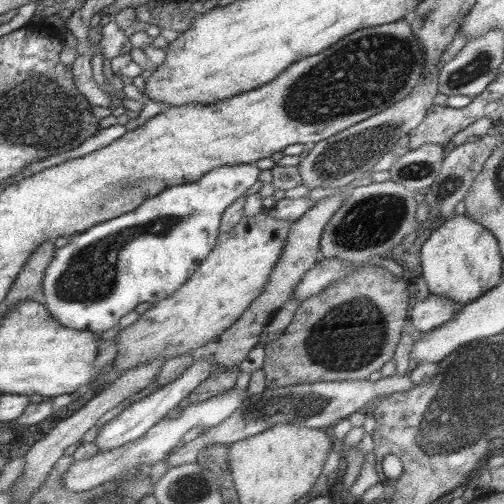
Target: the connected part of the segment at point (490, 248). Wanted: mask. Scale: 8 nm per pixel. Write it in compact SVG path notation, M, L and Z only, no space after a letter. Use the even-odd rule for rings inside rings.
M453 215L440 226L429 231L429 237L421 246L421 276L429 294L447 296L461 305L469 304L477 297L500 284L502 257L497 240L481 224L469 216Z

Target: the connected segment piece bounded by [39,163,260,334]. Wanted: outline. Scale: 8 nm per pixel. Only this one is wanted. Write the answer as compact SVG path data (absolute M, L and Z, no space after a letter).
M253 163L227 164L214 168L195 182L170 186L146 198L140 206L126 214L95 224L83 233L68 236L69 242L55 250L53 260L43 272L43 296L39 301L63 328L100 334L117 325L119 318L131 312L139 302L156 303L169 297L209 255L219 236L223 210L257 182L259 171Z

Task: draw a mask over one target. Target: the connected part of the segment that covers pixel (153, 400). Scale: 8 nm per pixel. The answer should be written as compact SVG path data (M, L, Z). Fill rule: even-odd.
M207 357L207 360L195 360L189 368L186 368L178 377L175 377L171 382L164 384L161 387L157 387L148 396L139 399L137 402L133 402L125 407L119 414L114 416L108 422L98 427L97 436L94 443L97 445L98 452L108 451L126 442L139 438L142 434L145 434L149 428L154 424L157 424L162 418L167 416L167 412L171 412L173 408L176 408L180 400L188 398L188 394L205 378L208 377L208 373L211 370L211 366L214 366L213 359Z

